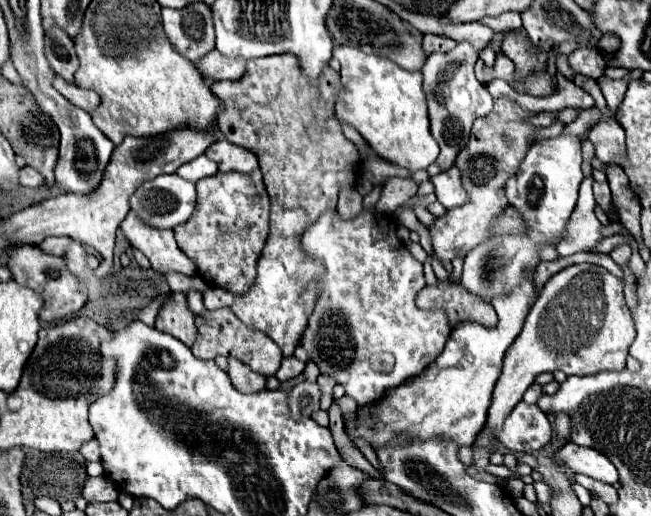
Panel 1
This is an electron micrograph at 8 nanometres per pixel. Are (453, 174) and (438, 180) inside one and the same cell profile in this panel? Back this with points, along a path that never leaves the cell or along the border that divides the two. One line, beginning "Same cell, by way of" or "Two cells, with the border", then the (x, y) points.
Same cell, by way of (453, 183)

